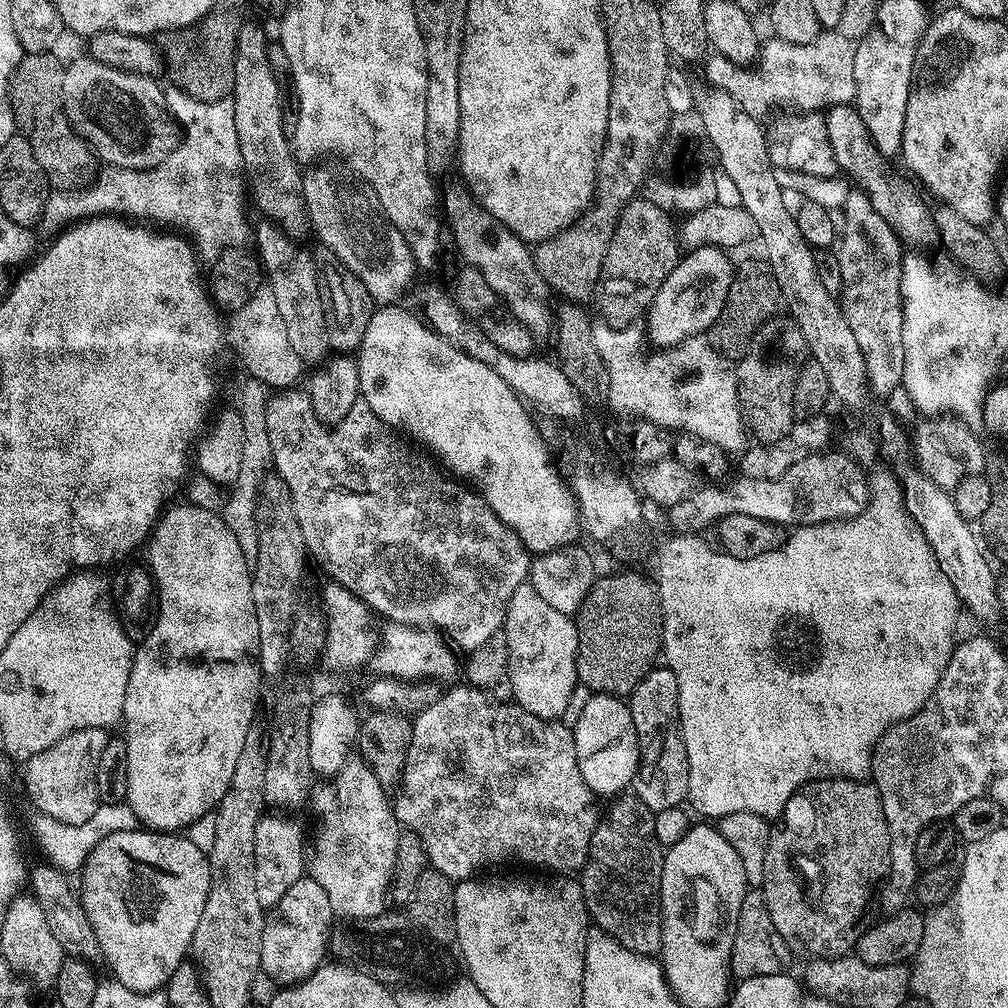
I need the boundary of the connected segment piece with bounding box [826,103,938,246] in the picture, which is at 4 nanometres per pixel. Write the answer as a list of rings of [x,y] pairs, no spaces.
[[[851,103],[833,104],[827,113],[828,137],[834,150],[836,167],[859,191],[870,198],[874,210],[886,218],[886,222],[896,232],[896,237],[908,246],[937,243],[938,231],[933,213],[928,213],[925,193],[918,187],[915,179],[892,172],[888,165],[889,157],[880,151],[880,145],[868,133],[868,126],[862,120],[862,114]]]

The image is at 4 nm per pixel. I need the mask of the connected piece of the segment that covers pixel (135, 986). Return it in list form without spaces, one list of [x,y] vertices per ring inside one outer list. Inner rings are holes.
[[[137,830],[135,832],[115,832],[102,842],[98,842],[86,858],[82,871],[78,879],[78,895],[82,906],[86,910],[86,918],[90,918],[90,926],[94,926],[94,934],[98,938],[98,946],[104,955],[103,963],[108,964],[111,975],[119,984],[126,986],[135,992],[159,992],[167,985],[169,978],[178,970],[178,966],[185,963],[192,947],[194,930],[198,926],[198,918],[202,918],[202,910],[206,906],[206,898],[210,894],[210,882],[212,881],[212,871],[208,861],[207,851],[199,848],[192,840],[187,840],[187,835],[173,834],[170,832],[158,832],[155,830]]]

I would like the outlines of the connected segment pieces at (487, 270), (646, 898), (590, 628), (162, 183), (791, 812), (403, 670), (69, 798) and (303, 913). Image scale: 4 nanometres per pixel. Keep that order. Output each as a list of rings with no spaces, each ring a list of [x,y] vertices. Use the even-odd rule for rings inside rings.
[[[457,182],[447,195],[443,195],[442,200],[447,219],[448,216],[452,219],[456,248],[464,259],[463,263],[476,268],[478,274],[490,282],[490,290],[500,296],[514,318],[530,330],[533,338],[540,341],[548,335],[551,337],[554,332],[554,308],[548,305],[550,289],[542,274],[538,274],[532,257],[533,249],[501,224],[498,218],[491,216],[463,183]]]
[[[634,794],[619,795],[597,821],[588,843],[587,862],[578,876],[589,919],[631,952],[659,953],[659,895],[665,849],[656,836],[655,816]]]
[[[620,572],[617,576],[601,575],[592,583],[592,589],[586,594],[574,619],[578,630],[577,681],[585,684],[594,694],[627,697],[636,689],[642,677],[652,671],[662,652],[664,627],[655,583],[636,572]]]
[[[173,83],[164,88],[164,101],[168,103],[173,116],[182,118],[184,131],[181,144],[170,154],[170,158],[153,168],[112,168],[105,176],[103,173],[93,186],[82,188],[78,192],[53,191],[39,222],[39,227],[44,228],[48,238],[55,238],[62,230],[75,226],[82,220],[90,220],[93,216],[119,216],[132,222],[165,224],[168,227],[165,229],[175,230],[191,241],[201,261],[215,262],[226,249],[247,245],[247,240],[249,243],[248,212],[244,209],[246,173],[242,150],[238,146],[238,129],[234,126],[234,102],[230,98],[199,100]]]
[[[839,778],[813,780],[812,783],[804,785],[800,791],[790,797],[786,802],[786,806],[781,810],[778,819],[775,821],[774,827],[768,834],[766,870],[764,871],[762,891],[764,901],[766,902],[766,910],[770,914],[770,922],[774,922],[774,930],[778,930],[778,934],[782,934],[782,938],[787,942],[789,949],[793,953],[801,952],[804,958],[833,960],[835,956],[847,956],[855,949],[860,935],[870,927],[870,919],[868,920],[868,914],[865,910],[871,906],[872,899],[875,896],[877,899],[878,885],[888,875],[889,852],[890,834],[888,833],[888,823],[884,817],[882,802],[880,801],[880,795],[875,784],[858,780],[842,780]]]
[[[384,624],[384,633],[379,633],[378,643],[370,657],[370,668],[380,678],[409,682],[408,680],[452,680],[458,676],[453,645],[439,631],[428,626],[411,624]]]
[[[83,728],[66,734],[54,746],[46,746],[42,754],[34,754],[34,758],[23,761],[24,788],[32,799],[35,810],[41,816],[49,816],[58,822],[67,824],[81,824],[93,816],[94,810],[100,807],[102,801],[96,793],[96,771],[98,770],[98,758],[102,758],[102,750],[106,750],[106,742],[110,739],[109,733],[103,728]]]
[[[307,874],[282,898],[276,907],[267,909],[262,930],[260,966],[263,975],[269,976],[276,986],[300,984],[314,970],[325,963],[330,952],[330,937],[334,931],[334,913],[326,890],[318,886]]]

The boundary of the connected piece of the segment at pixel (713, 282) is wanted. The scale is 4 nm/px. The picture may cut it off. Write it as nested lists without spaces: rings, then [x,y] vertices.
[[[696,246],[685,251],[681,255],[678,266],[670,270],[670,278],[658,286],[658,294],[654,294],[654,302],[648,307],[646,313],[646,336],[649,341],[653,340],[657,349],[675,348],[676,345],[698,334],[699,328],[710,326],[714,317],[722,314],[722,306],[728,297],[730,282],[734,271],[734,264],[728,261],[728,256],[717,246]]]

